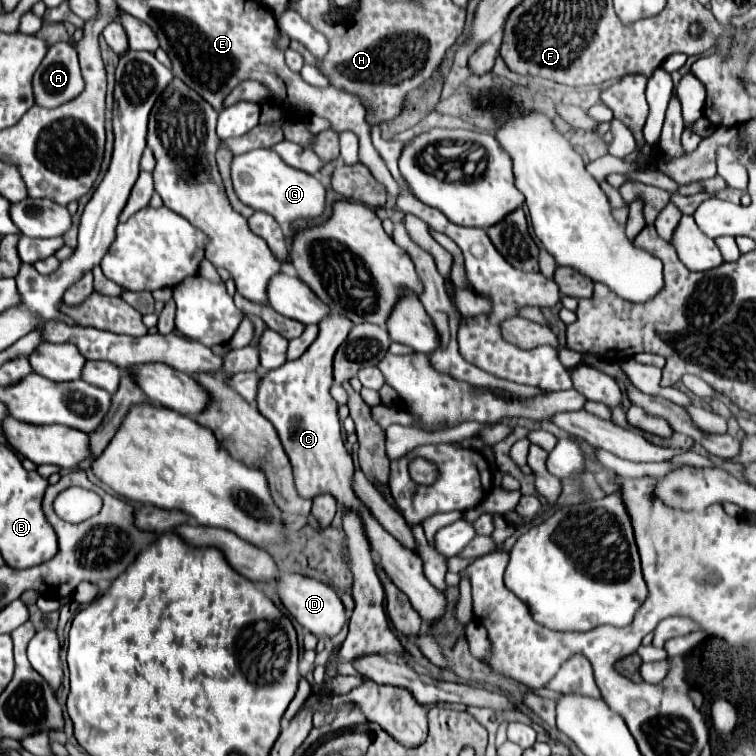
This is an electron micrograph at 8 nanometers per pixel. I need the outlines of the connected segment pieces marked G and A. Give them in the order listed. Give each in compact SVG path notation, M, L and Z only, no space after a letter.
M250 150L246 154L234 156L230 164L230 176L240 202L270 214L278 224L312 222L324 212L326 190L320 180L316 180L312 174L288 166L274 150Z
M70 42L52 44L32 80L34 104L56 108L76 98L82 90L84 80L74 46Z

